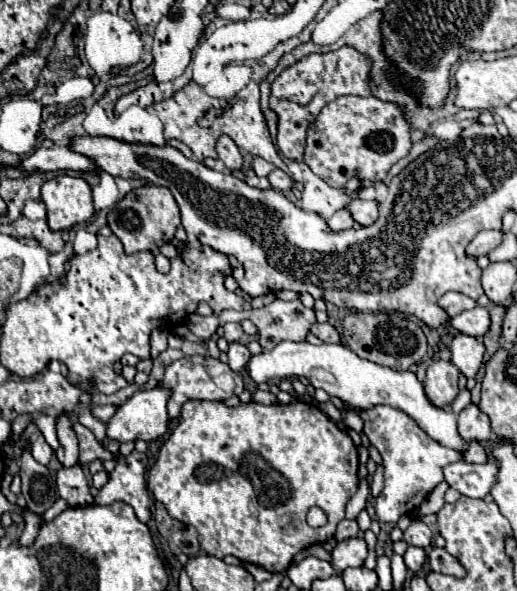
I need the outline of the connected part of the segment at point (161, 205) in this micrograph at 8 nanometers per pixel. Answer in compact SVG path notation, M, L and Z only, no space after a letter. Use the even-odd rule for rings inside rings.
M146 184L142 188L128 192L114 206L114 210L108 214L108 226L124 244L126 254L134 254L134 252L142 252L142 250L154 252L162 244L166 244L174 238L174 232L180 226L180 210L168 188Z

